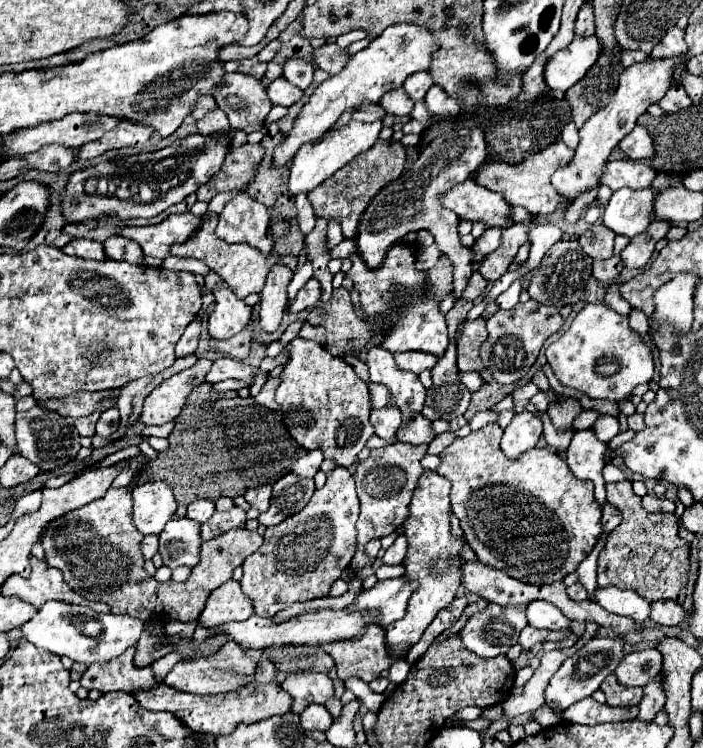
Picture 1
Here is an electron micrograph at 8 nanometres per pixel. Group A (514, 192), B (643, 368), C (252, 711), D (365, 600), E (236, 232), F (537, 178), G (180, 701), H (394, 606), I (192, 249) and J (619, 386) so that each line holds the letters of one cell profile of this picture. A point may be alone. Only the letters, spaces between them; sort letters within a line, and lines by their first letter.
A F
B J
C G
D H
E
I

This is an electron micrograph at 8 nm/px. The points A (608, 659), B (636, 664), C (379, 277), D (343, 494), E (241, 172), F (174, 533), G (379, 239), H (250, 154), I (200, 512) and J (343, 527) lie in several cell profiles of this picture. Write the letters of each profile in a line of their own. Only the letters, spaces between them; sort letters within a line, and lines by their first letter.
A
B
C
D J
E H
F
G
I

